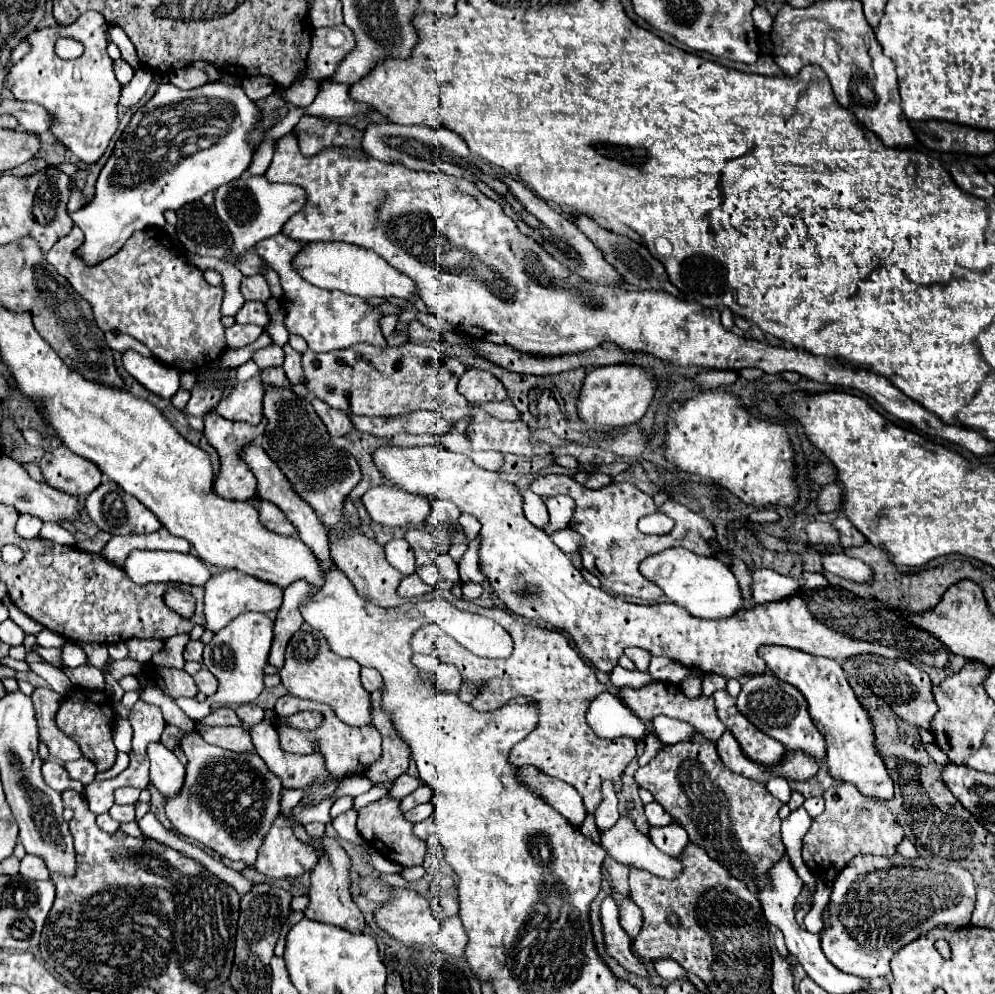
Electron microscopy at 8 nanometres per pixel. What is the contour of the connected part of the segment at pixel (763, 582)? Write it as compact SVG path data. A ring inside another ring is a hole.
M750 570L750 576L752 576L752 598L756 604L784 600L784 596L790 596L800 588L798 580L782 576L774 570Z

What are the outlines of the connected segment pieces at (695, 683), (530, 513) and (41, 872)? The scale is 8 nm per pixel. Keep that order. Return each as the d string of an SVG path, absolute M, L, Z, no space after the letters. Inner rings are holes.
M688 676L686 680L680 682L680 690L682 690L688 698L696 698L696 696L700 696L700 692L702 692L702 688L700 688L700 678L696 678L696 676Z
M522 490L522 496L524 496L524 514L526 514L526 518L534 526L544 528L550 522L550 516L548 516L548 510L546 510L546 504L542 502L542 498L538 494L534 494L532 490Z
M26 854L22 858L20 874L24 878L32 878L32 880L48 880L48 870L44 868L44 862L38 860L38 856L30 856L30 854Z

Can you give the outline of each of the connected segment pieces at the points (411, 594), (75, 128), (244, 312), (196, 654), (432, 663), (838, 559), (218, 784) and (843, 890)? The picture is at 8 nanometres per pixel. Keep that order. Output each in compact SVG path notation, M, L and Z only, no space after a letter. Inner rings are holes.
M410 574L410 576L402 578L402 582L398 586L398 594L404 596L404 598L416 598L416 596L422 596L422 594L426 594L430 590L432 588L426 582L422 582L416 574Z
M86 12L82 14L74 24L68 26L44 26L38 28L34 32L30 32L22 42L30 44L30 52L18 60L6 74L4 78L4 88L8 88L16 100L28 100L28 102L36 102L42 108L46 108L46 112L50 114L50 132L56 136L58 142L62 142L72 154L76 154L82 162L96 162L108 148L110 138L114 136L116 128L118 128L118 98L120 98L120 82L114 76L114 68L112 68L112 58L106 54L106 46L108 46L108 22L104 20L104 16L100 12ZM58 38L74 38L84 46L84 52L80 58L74 60L62 60L58 58L54 44Z
M244 302L244 306L238 310L234 316L238 324L256 324L256 326L266 326L268 324L268 312L264 302Z
M200 640L188 642L186 650L184 650L184 660L196 660L196 662L202 664L202 650L204 650L204 644Z
M414 654L412 664L416 664L416 668L422 674L426 674L426 678L432 678L440 666L440 662L434 656L426 656L426 654Z
M834 552L830 556L822 556L822 564L824 564L826 572L852 580L852 582L858 582L858 584L868 584L872 578L872 568L866 562L850 558L844 552Z
M196 732L186 734L180 746L188 764L186 784L180 796L176 800L166 800L166 816L172 822L172 828L224 858L242 860L248 868L254 868L264 836L280 812L280 780L276 780L258 756L210 746Z
M856 856L850 864L840 872L836 884L832 884L830 894L832 904L832 928L822 932L822 950L826 958L846 974L858 978L878 978L890 974L890 958L898 952L898 948L910 944L924 932L932 930L934 926L952 924L952 926L966 926L972 922L972 914L976 908L976 886L972 874L964 868L944 868L934 870L930 868L928 860L924 858L904 858L896 856L892 860L882 856Z

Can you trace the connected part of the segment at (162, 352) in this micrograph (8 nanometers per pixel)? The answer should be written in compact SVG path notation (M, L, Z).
M74 226L46 258L92 306L102 332L128 334L146 344L160 362L180 372L194 372L196 366L212 364L226 350L225 327L220 320L222 288L206 284L202 272L182 256L180 246L164 232L162 228L134 232L118 254L96 266L84 266L74 254L84 236Z

